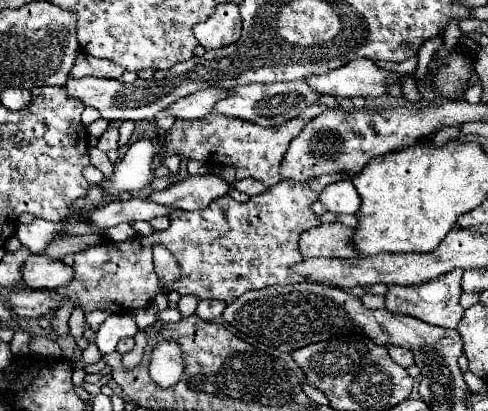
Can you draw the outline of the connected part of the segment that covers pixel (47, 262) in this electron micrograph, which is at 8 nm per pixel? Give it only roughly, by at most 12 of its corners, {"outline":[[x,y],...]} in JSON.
{"outline":[[31,255],[23,279],[31,289],[59,289],[73,269],[47,255]]}

